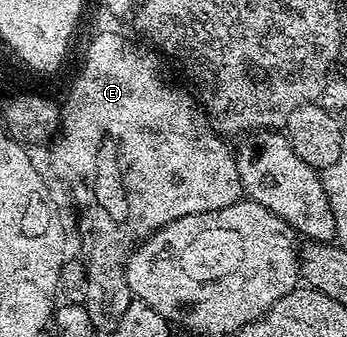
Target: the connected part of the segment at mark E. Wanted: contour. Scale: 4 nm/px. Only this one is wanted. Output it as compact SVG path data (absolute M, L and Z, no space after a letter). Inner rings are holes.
M99 34L95 39L92 40L91 47L89 47L87 50L87 59L84 60L83 67L80 68L79 75L76 76L75 83L73 83L71 86L71 95L69 95L67 98L67 106L65 102L65 109L61 114L61 133L54 139L54 142L56 141L55 147L53 147L51 150L51 170L56 174L57 177L60 178L61 181L64 182L65 185L67 185L67 190L69 193L71 193L71 198L73 201L75 201L76 208L79 209L79 234L81 237L83 237L83 250L85 253L87 253L87 290L89 293L91 293L92 300L95 301L96 304L99 305L100 308L103 309L104 312L112 318L112 320L118 320L122 318L123 314L126 313L129 307L129 303L132 301L133 295L131 291L127 289L127 267L132 261L137 247L140 244L146 243L152 236L158 234L159 231L162 230L163 227L168 226L170 222L176 222L185 216L193 216L194 214L204 214L205 212L220 210L221 208L229 208L234 202L240 201L243 186L243 181L239 175L239 169L235 163L236 155L233 153L232 147L230 150L230 148L227 147L225 143L223 143L226 141L220 137L215 127L211 125L202 105L200 105L200 103L197 101L196 95L192 93L190 89L184 88L184 90L182 90L182 88L179 87L177 83L170 82L170 80L167 79L167 70L165 67L163 67L164 59L160 57L160 55L156 53L154 49L148 48L146 45L143 46L138 46L137 43L130 42L129 39L122 38L122 36L119 34Z

